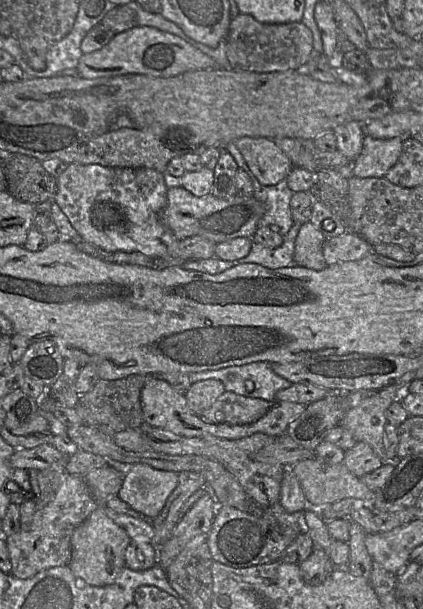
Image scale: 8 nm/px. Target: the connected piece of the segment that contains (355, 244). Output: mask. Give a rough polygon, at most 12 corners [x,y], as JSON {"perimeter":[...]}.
{"perimeter":[[352,231],[327,238],[327,265],[360,260],[373,245]]}

